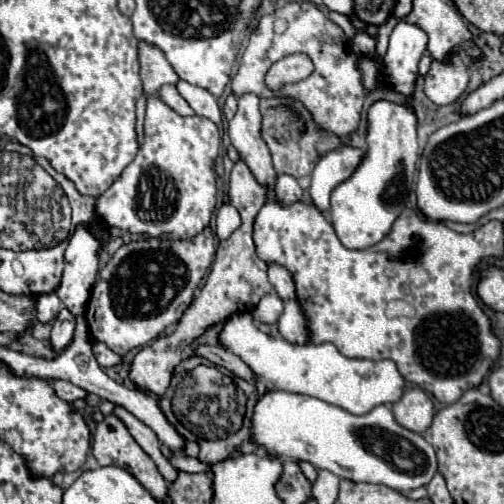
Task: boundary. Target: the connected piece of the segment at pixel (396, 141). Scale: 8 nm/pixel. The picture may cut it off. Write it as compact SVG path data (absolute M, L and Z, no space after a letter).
M377 100L367 110L367 152L361 158L355 172L341 182L331 192L331 208L327 210L329 220L339 236L339 240L347 248L367 248L379 242L389 230L395 218L399 216L397 210L405 208L405 196L409 194L415 178L415 166L419 160L419 146L417 146L417 116L409 104L395 104L389 100Z

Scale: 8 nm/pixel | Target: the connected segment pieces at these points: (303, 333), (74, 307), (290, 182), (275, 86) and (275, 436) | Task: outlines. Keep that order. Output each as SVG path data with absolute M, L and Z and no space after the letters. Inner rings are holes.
M287 300L285 310L277 322L277 328L281 336L293 344L305 344L309 342L309 330L307 330L307 320L299 308L297 300Z
M79 224L69 238L69 246L65 250L65 270L63 270L63 278L61 278L61 284L57 286L55 294L61 298L61 302L65 304L65 308L73 316L83 314L85 304L91 296L91 288L93 288L97 272L99 272L99 252L101 252L101 248L103 248L103 242L85 224Z
M281 174L281 176L277 178L277 182L275 182L275 194L277 194L277 198L279 198L281 202L293 204L293 202L299 202L299 200L301 200L303 190L301 190L301 186L297 184L297 180L295 180L293 176Z
M293 54L293 56L281 58L279 62L275 62L269 68L265 82L269 90L279 90L285 84L307 78L311 72L313 72L313 62L305 54Z
M265 390L251 418L251 440L271 456L287 456L293 462L305 460L339 478L385 484L399 492L429 484L437 472L433 446L421 434L403 428L387 406L377 406L363 416L355 416L313 396Z

